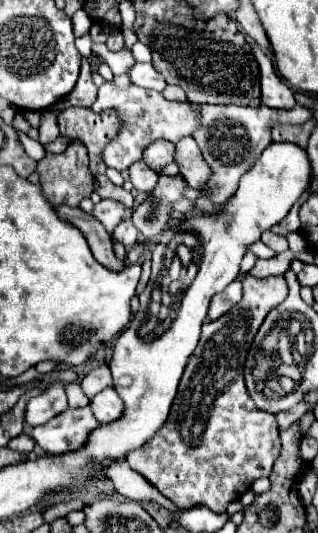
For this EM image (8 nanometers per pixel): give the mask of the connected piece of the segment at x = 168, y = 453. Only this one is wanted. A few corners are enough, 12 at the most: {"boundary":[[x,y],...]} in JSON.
{"boundary":[[283,276],[203,322],[167,422],[127,456],[175,506],[225,512],[279,454],[245,354]]}

